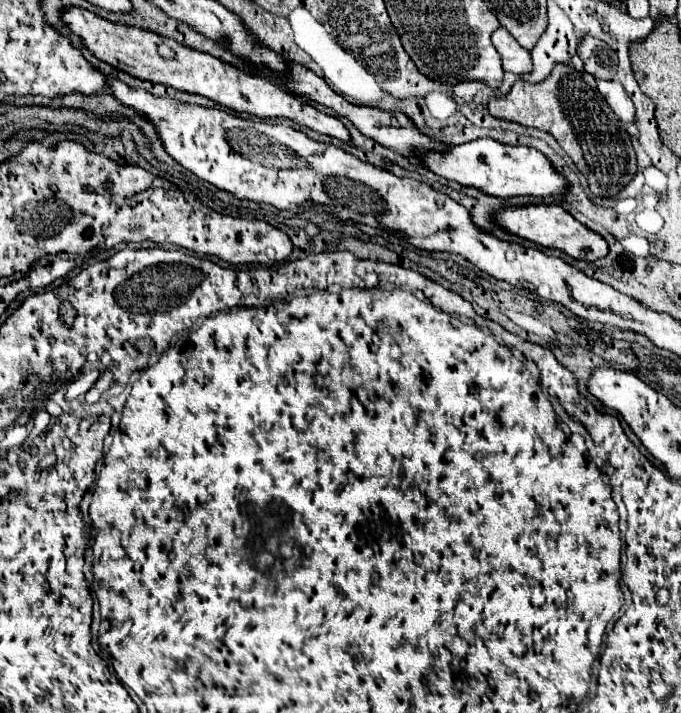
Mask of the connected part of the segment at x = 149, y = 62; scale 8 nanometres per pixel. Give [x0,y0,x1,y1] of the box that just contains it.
[62,8,350,142]

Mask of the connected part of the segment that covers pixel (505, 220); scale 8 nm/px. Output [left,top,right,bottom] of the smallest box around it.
[492,204,608,260]

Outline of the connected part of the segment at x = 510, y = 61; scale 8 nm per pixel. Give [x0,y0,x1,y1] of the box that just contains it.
[492,28,532,76]

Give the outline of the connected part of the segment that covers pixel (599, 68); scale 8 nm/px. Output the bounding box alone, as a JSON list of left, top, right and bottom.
[578,36,618,80]

